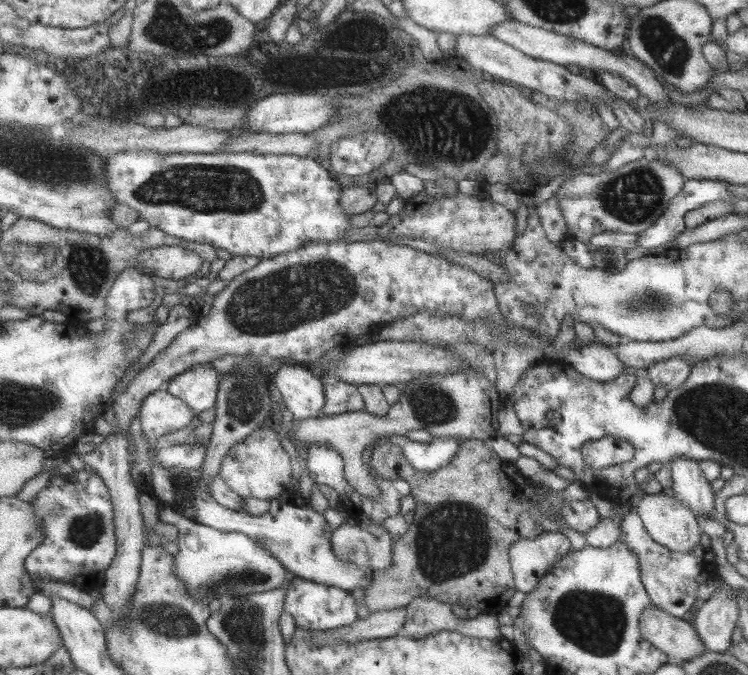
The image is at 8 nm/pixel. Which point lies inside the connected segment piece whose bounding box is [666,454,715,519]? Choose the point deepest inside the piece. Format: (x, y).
(690, 485)

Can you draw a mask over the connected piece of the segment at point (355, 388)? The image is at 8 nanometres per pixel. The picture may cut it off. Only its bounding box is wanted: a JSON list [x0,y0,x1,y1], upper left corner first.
[323,375,366,415]

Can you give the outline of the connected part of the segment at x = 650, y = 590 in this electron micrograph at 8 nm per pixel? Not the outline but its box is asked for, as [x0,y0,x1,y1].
[618,510,717,619]

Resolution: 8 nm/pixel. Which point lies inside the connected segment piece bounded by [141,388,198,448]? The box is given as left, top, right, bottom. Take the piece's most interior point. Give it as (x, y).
(163, 413)

